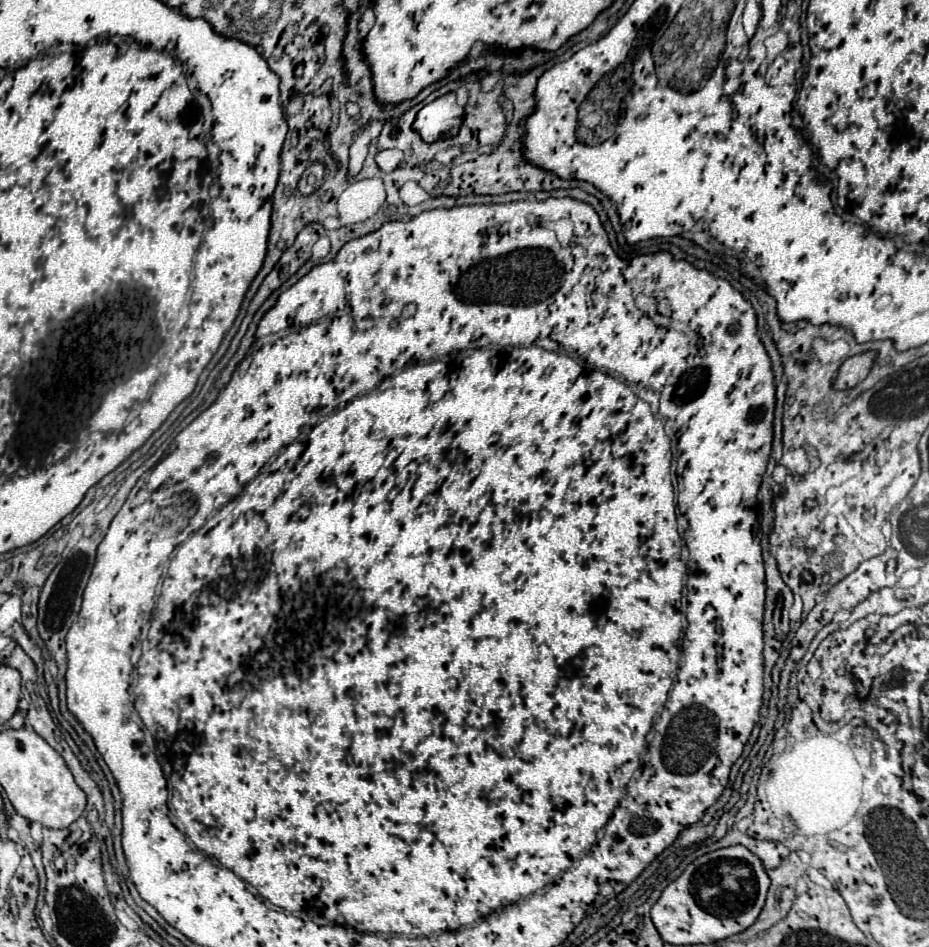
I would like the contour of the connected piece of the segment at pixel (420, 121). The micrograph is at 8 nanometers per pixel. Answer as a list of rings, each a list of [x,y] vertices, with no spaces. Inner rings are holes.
[[[446,93],[418,111],[412,129],[422,141],[436,143],[444,137],[454,137],[462,125],[462,119],[464,107],[456,103],[456,93]]]

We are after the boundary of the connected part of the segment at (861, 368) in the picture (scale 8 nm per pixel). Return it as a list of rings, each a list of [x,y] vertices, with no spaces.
[[[866,351],[866,353],[844,359],[842,365],[838,367],[838,375],[834,379],[834,389],[846,391],[846,389],[856,387],[868,375],[868,371],[874,363],[874,357],[876,357],[874,351],[870,351],[870,353]]]

